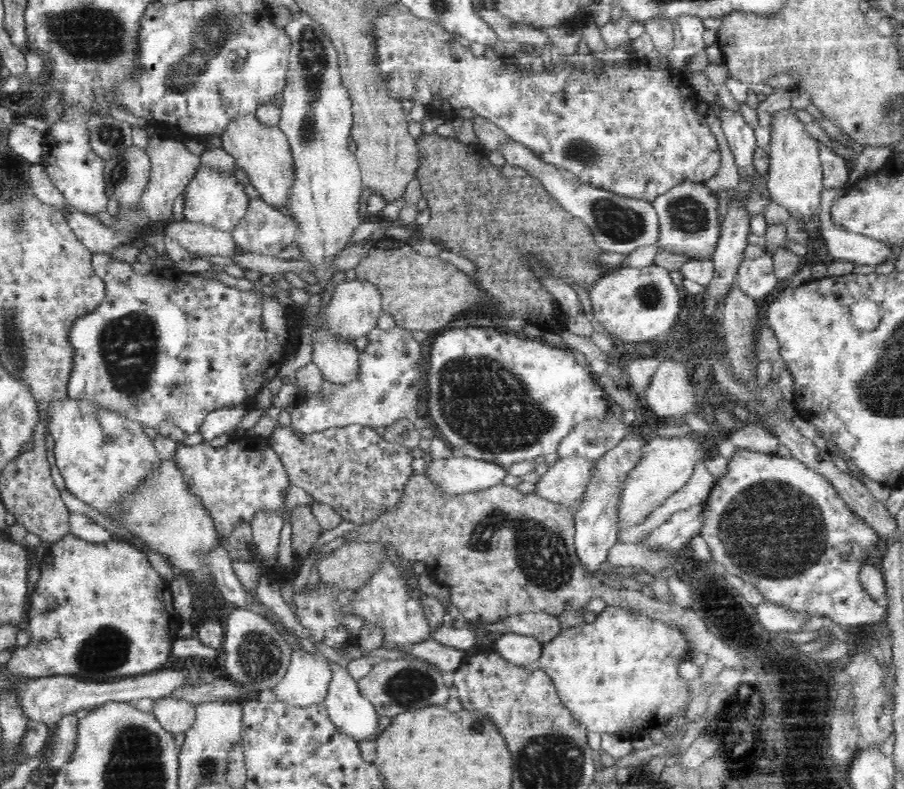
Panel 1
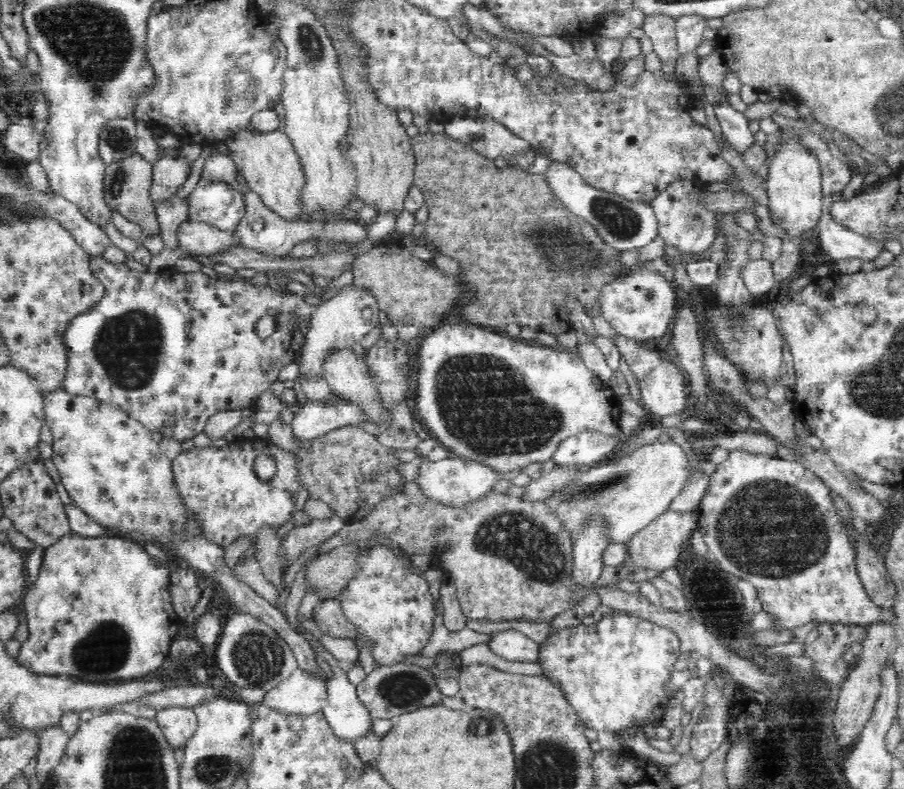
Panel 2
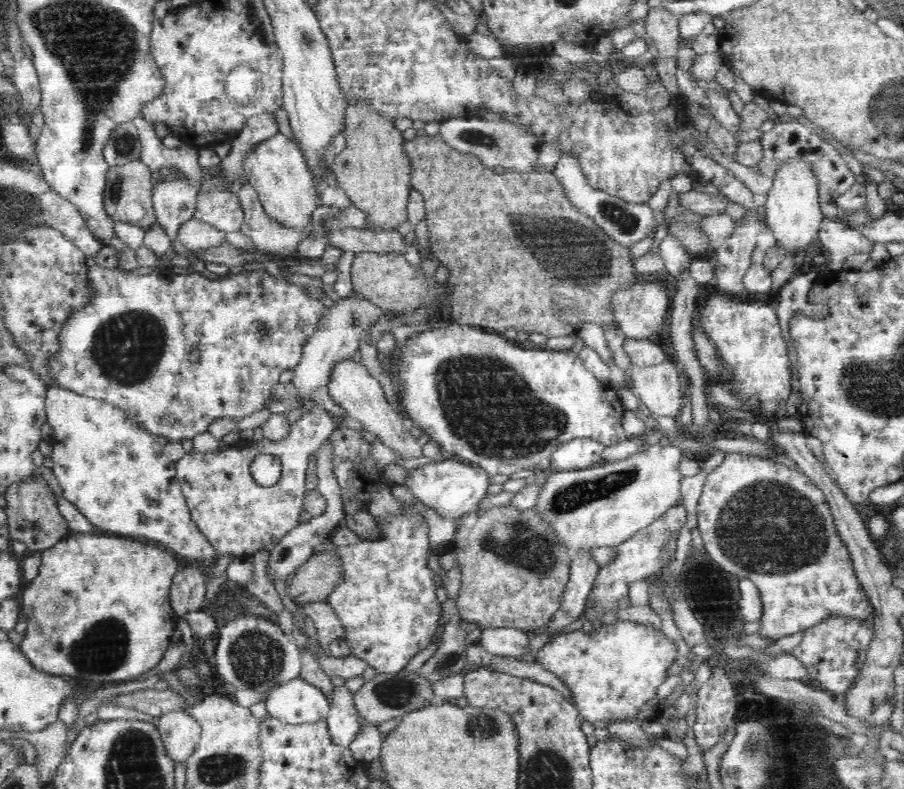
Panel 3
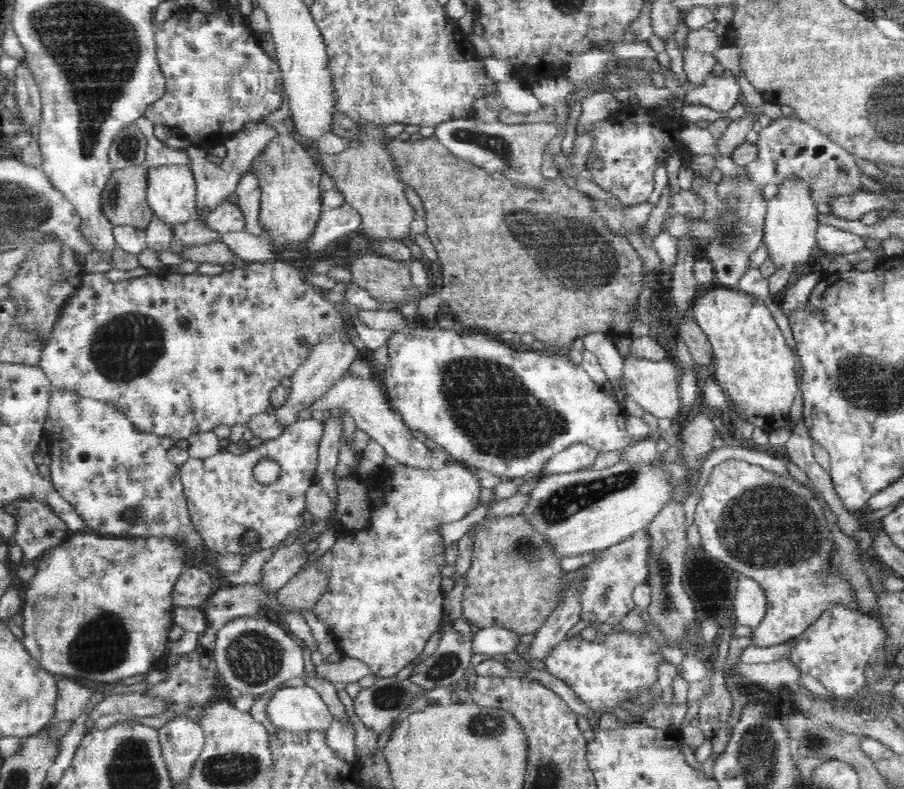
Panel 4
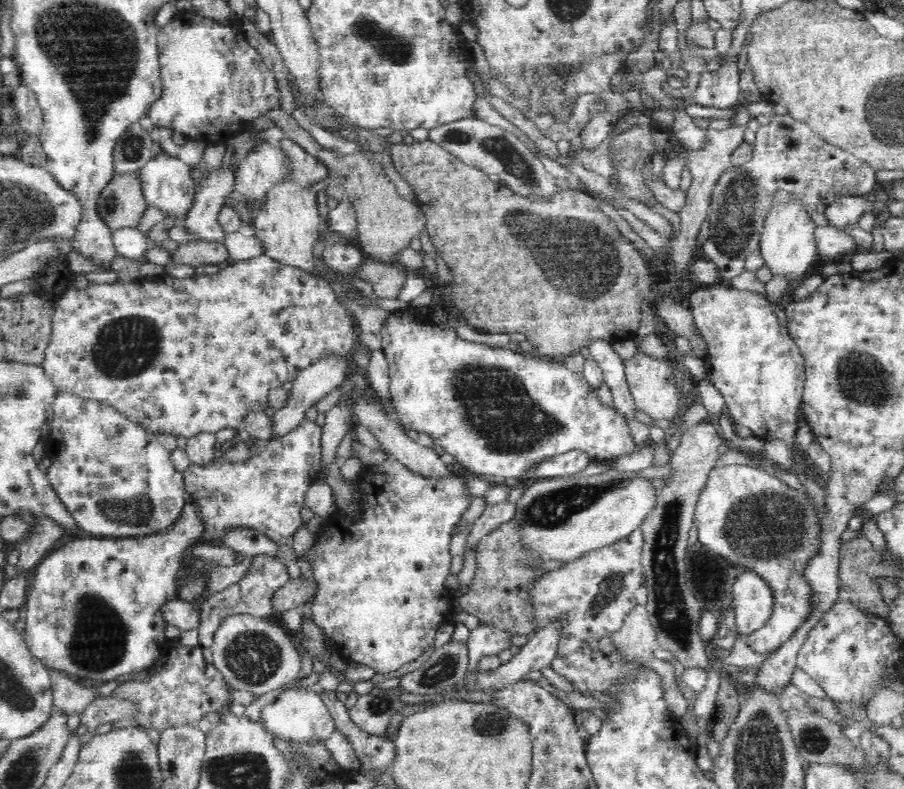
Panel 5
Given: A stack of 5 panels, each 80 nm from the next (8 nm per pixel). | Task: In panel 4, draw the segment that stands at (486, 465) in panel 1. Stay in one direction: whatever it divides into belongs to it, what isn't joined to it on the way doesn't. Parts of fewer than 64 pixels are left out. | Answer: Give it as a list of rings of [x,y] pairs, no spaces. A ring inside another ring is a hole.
[[[449,460],[446,466],[438,468],[438,470],[423,470],[422,468],[406,467],[404,465],[383,467],[383,471],[373,481],[369,483],[369,489],[385,490],[386,499],[382,507],[371,508],[371,524],[372,527],[366,531],[354,531],[342,529],[343,537],[341,540],[336,540],[332,548],[327,550],[318,560],[318,565],[330,573],[330,586],[328,591],[323,595],[323,598],[317,603],[314,608],[314,614],[325,624],[333,637],[336,646],[340,650],[340,656],[360,659],[365,662],[378,677],[387,677],[398,674],[402,668],[406,668],[410,662],[418,658],[422,654],[422,650],[426,648],[426,642],[438,630],[444,614],[443,603],[445,596],[442,593],[440,582],[442,580],[441,570],[446,566],[443,556],[445,553],[444,540],[439,534],[439,528],[442,524],[449,524],[460,521],[470,514],[472,510],[480,505],[480,496],[482,495],[482,484],[480,484],[479,473],[468,468],[455,460]]]

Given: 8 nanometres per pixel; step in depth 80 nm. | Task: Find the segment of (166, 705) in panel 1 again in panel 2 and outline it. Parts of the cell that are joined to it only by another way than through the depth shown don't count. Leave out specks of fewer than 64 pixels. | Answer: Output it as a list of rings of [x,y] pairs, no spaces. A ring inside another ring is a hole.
[[[170,705],[156,710],[157,723],[174,750],[184,750],[196,732],[197,716],[193,707]]]

